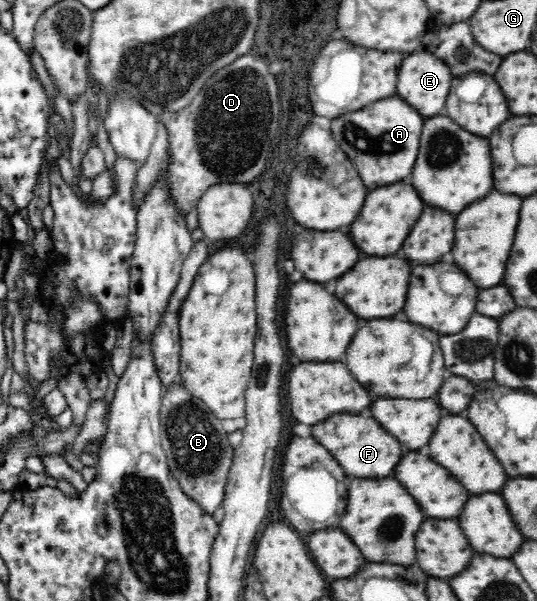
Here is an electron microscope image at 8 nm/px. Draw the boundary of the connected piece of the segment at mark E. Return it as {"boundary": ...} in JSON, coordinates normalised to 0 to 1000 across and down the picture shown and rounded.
{"boundary":[[[767,87],[760,97],[754,95],[745,111],[737,150],[741,158],[771,173],[782,190],[797,196],[831,185],[831,166],[845,130],[851,128],[842,123],[831,101],[806,87]]]}

